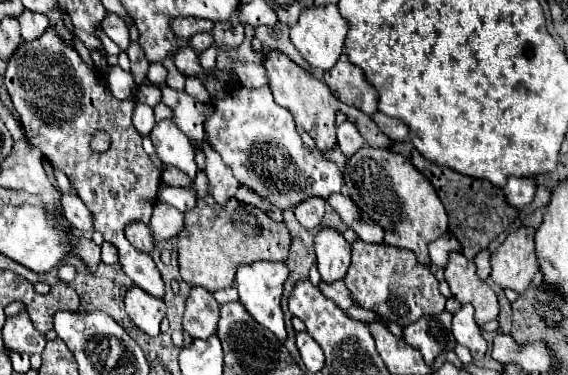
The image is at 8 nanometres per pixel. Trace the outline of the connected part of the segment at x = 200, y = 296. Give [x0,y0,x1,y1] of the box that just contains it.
[182,286,220,338]

